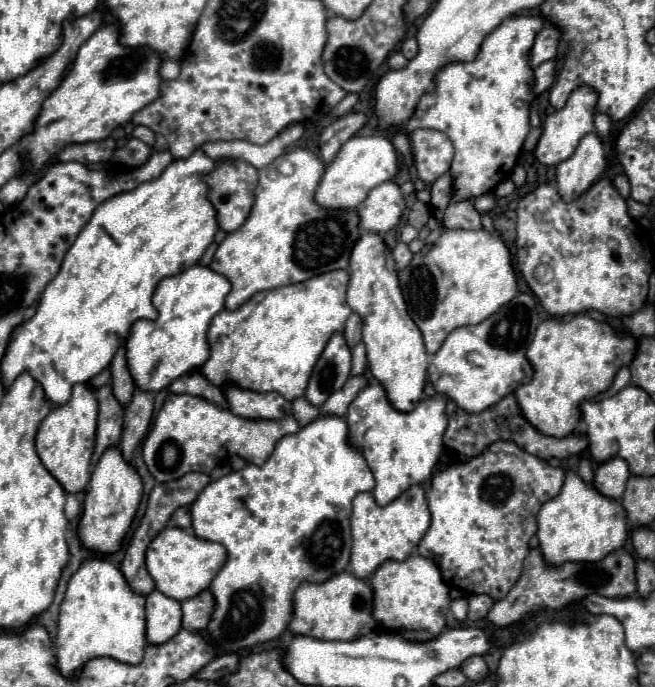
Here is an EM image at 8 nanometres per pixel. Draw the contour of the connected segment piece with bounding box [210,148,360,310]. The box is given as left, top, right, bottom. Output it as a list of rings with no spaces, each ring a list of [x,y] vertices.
[[[294,148],[278,156],[272,164],[258,170],[260,182],[254,190],[254,204],[248,220],[236,232],[230,232],[224,242],[218,246],[210,270],[222,274],[232,284],[230,294],[226,296],[226,308],[236,310],[240,304],[248,302],[256,292],[266,288],[278,288],[284,284],[304,282],[312,276],[332,272],[338,268],[348,268],[350,250],[360,236],[358,216],[354,210],[324,210],[314,202],[314,190],[324,174],[324,164],[316,152]]]

